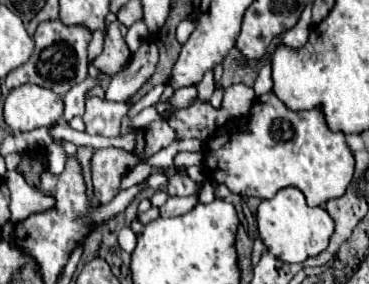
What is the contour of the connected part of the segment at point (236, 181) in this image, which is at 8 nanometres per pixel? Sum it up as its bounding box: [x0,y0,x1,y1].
[217,93,353,207]

